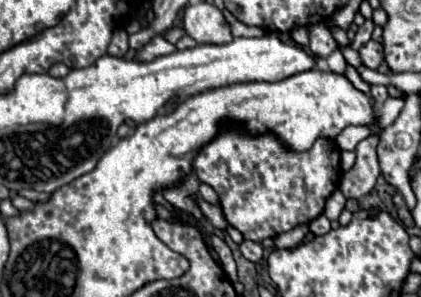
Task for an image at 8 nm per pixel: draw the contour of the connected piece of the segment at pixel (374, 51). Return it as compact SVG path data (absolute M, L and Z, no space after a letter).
M370 40L368 44L364 44L364 46L360 48L360 60L362 60L362 64L364 64L366 68L376 70L376 68L382 64L382 60L384 60L384 50L382 50L382 46L380 46L378 42Z

